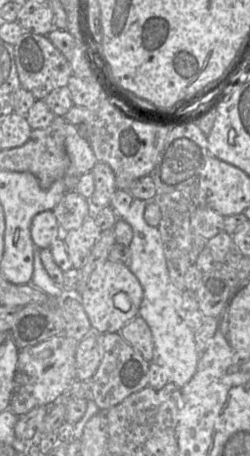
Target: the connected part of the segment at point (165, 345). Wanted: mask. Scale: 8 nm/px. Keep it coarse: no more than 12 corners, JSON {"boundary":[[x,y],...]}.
{"boundary":[[134,199],[128,266],[143,287],[138,316],[152,332],[151,362],[182,388],[200,353],[180,316],[160,232]]}

